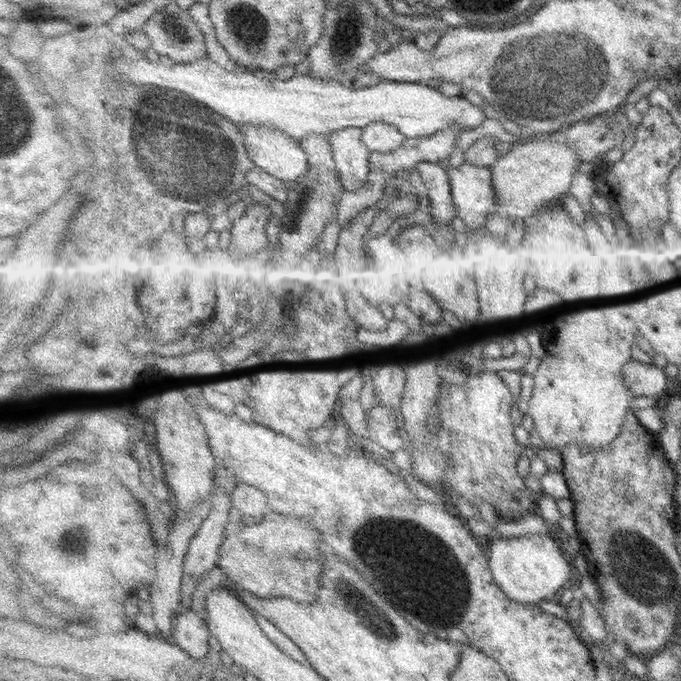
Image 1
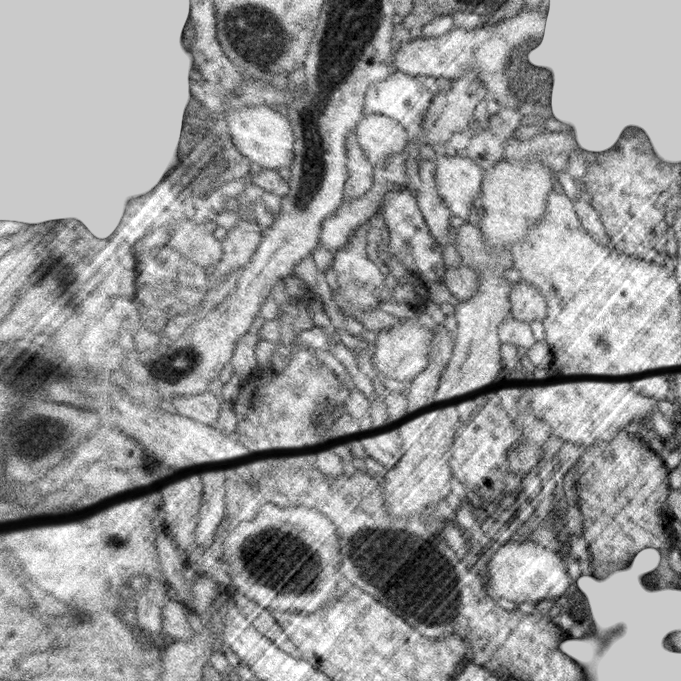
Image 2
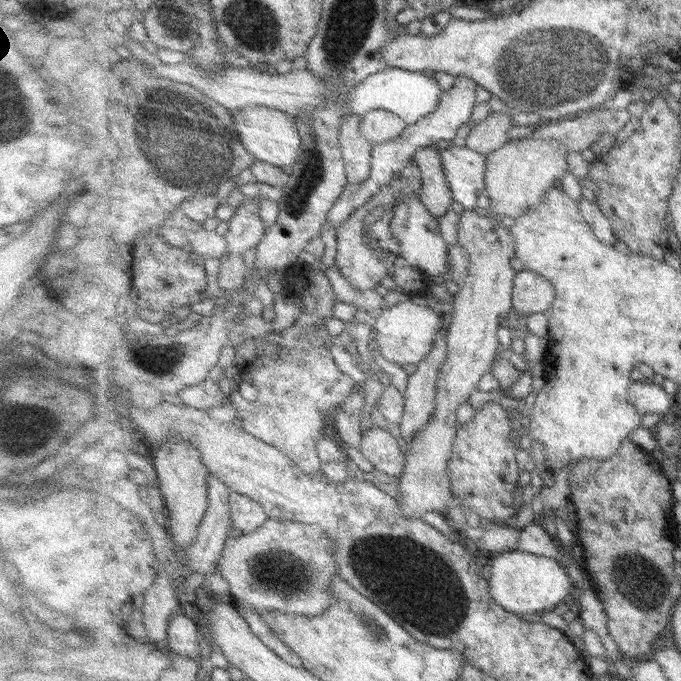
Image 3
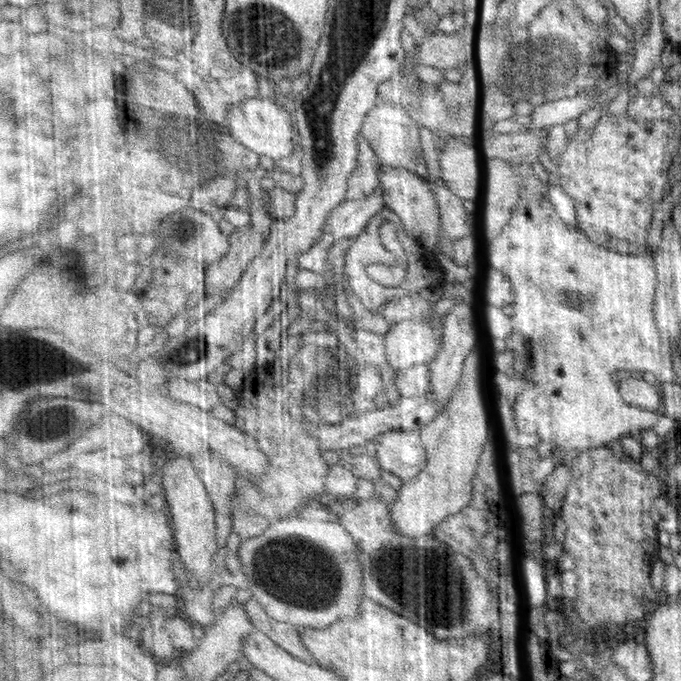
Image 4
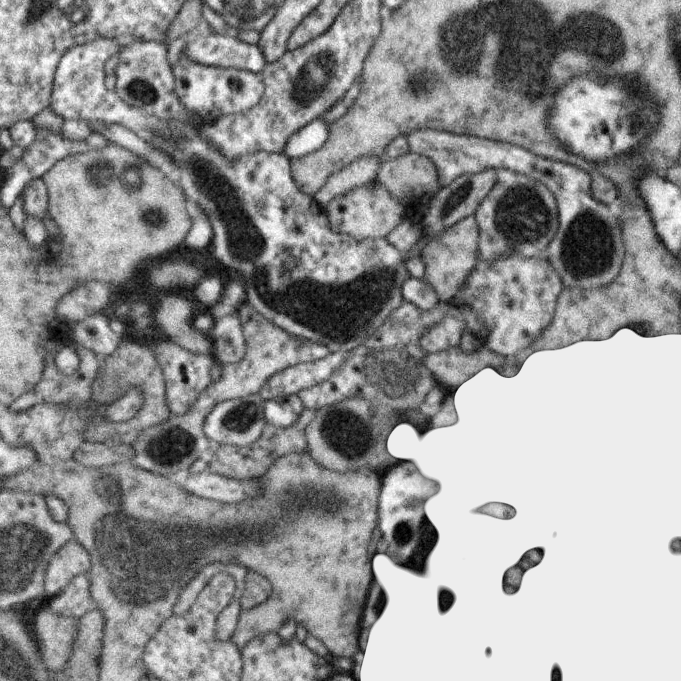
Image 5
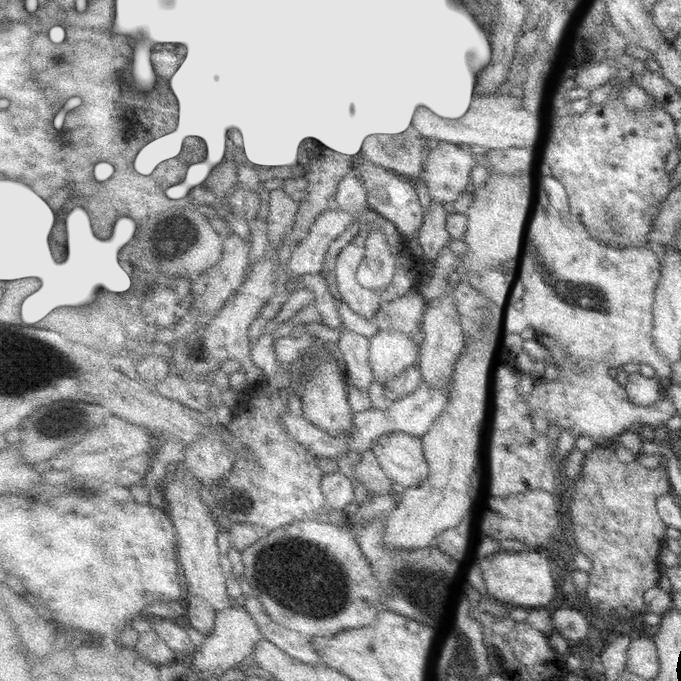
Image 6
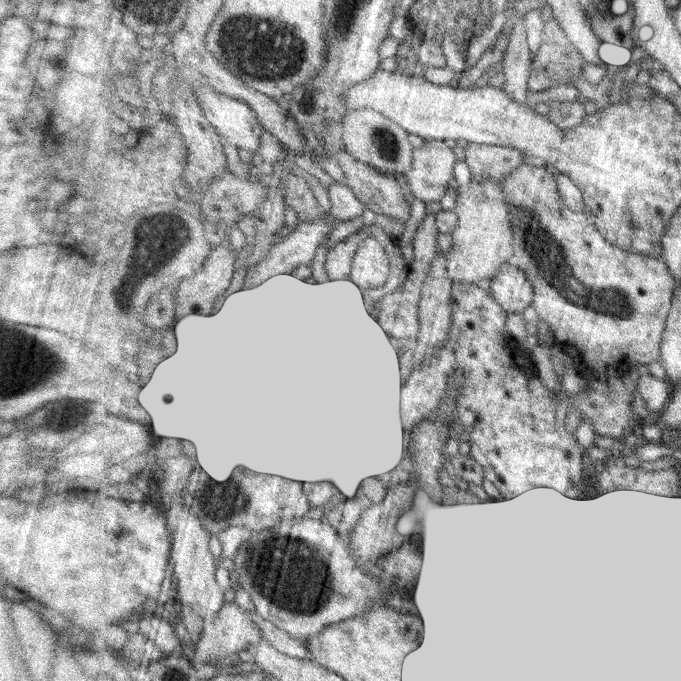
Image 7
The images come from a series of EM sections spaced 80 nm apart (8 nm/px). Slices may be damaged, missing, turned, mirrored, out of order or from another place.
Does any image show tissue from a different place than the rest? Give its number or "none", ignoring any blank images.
5

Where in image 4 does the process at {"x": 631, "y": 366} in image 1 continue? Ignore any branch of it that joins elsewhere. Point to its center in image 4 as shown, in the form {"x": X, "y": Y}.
{"x": 637, "y": 392}

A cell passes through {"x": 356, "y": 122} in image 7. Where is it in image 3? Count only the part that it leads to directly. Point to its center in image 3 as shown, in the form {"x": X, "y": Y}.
{"x": 379, "y": 126}

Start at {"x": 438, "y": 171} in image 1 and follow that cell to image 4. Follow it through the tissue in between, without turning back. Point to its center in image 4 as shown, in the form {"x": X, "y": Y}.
{"x": 455, "y": 218}

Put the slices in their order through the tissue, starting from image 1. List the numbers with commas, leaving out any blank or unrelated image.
1, 3, 2, 4, 6, 7

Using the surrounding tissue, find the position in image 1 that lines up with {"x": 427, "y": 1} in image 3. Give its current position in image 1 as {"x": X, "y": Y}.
{"x": 424, "y": 10}

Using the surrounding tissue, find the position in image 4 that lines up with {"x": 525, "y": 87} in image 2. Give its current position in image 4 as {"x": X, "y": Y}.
{"x": 511, "y": 82}

